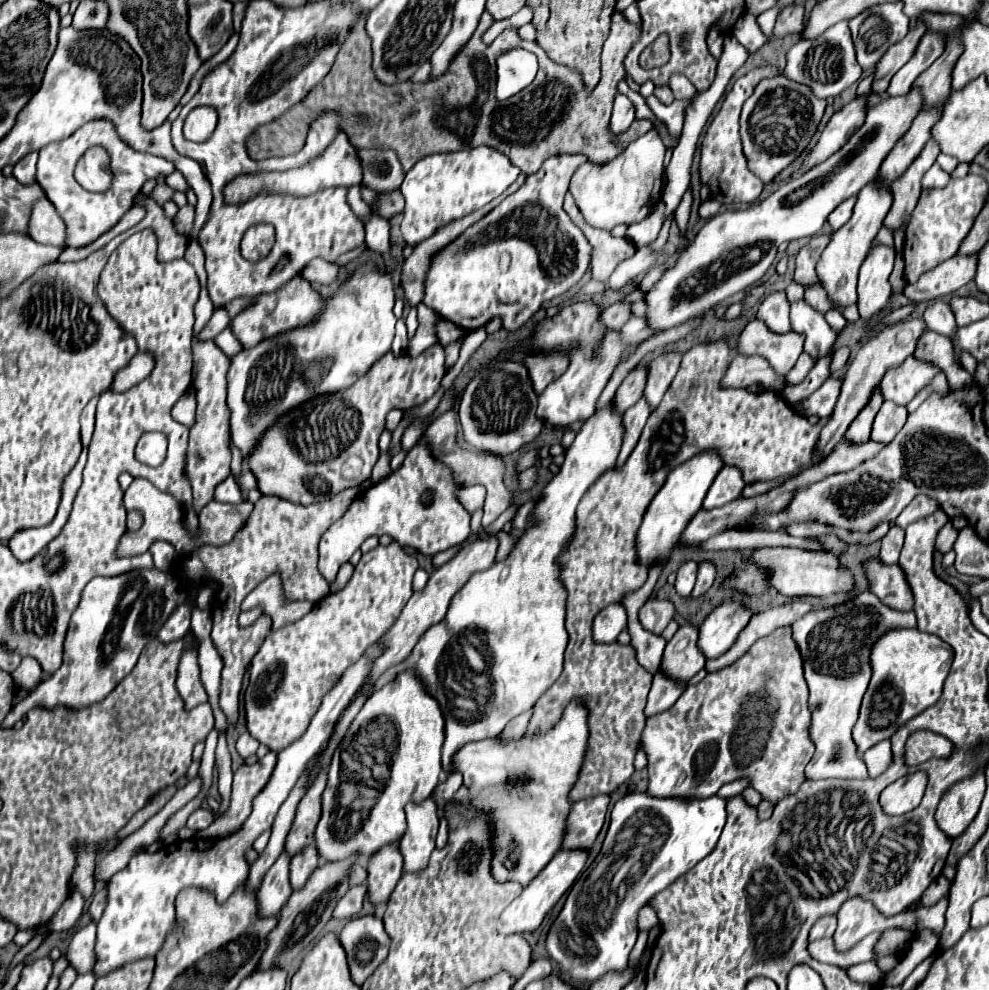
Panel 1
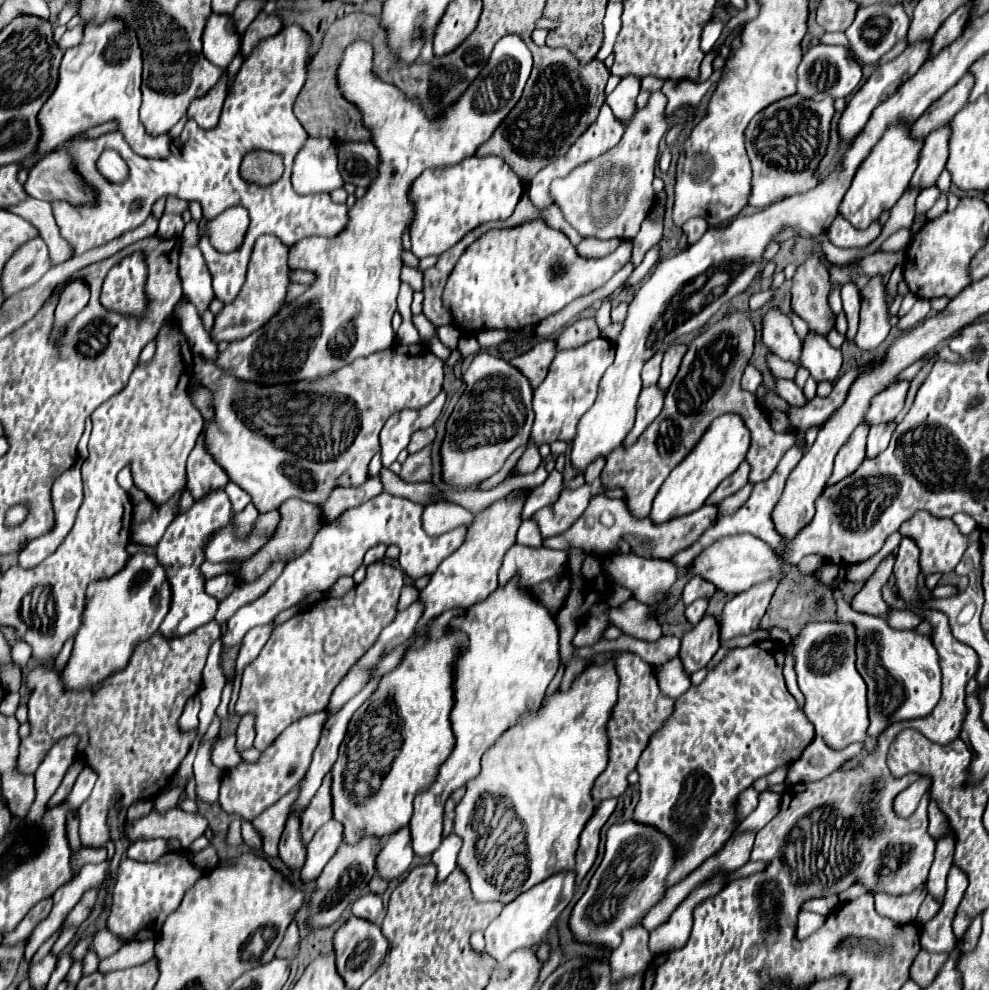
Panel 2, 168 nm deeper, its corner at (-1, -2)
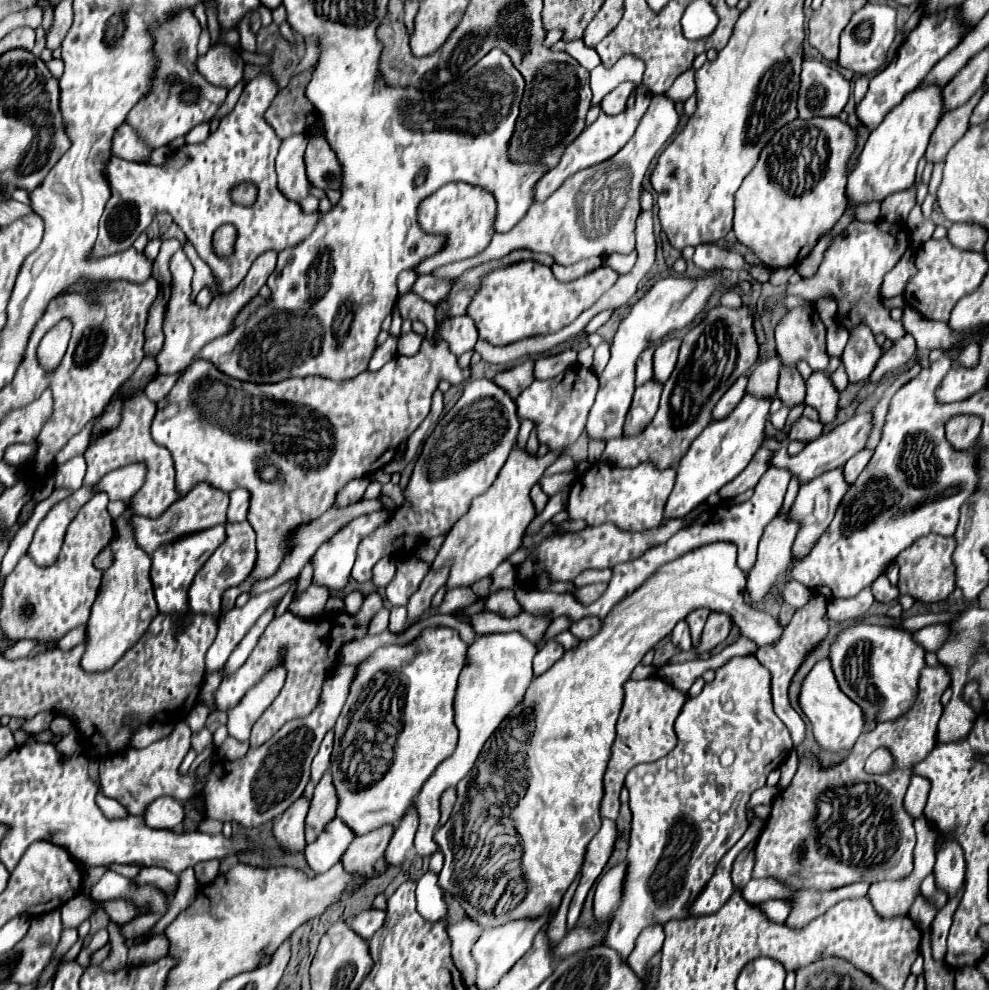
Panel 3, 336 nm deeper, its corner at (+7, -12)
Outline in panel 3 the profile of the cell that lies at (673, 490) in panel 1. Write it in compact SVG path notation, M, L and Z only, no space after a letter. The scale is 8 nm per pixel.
M749 393L741 403L721 421L709 423L703 433L691 443L687 455L681 459L677 469L675 489L665 505L665 519L677 519L691 513L699 503L705 503L711 493L717 493L723 485L735 479L753 459L757 449L765 441L765 423L769 417L771 397L757 399Z

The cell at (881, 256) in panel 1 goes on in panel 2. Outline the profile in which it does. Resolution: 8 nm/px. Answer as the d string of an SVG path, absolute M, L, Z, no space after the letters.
M877 273L861 289L861 319L859 319L859 331L855 343L865 351L873 351L877 345L885 341L889 329L891 325L887 319L885 281L883 275Z

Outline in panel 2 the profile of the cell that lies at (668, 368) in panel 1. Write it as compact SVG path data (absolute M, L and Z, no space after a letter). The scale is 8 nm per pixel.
M671 345L671 347L665 351L663 363L661 363L661 379L659 379L659 383L657 383L657 387L659 387L663 393L667 393L671 381L675 379L685 351L687 351L687 345Z

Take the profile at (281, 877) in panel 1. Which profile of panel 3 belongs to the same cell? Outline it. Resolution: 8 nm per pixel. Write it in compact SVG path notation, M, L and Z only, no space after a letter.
M299 797L279 819L273 821L273 835L281 847L289 851L305 849L305 817L309 811L309 797Z

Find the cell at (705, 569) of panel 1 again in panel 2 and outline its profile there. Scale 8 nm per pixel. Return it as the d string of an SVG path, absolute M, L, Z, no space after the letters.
M705 597L693 601L693 603L685 609L685 615L687 615L689 623L691 623L691 625L697 625L697 623L701 621L701 617L705 615L705 609L707 609L707 599L705 599Z

